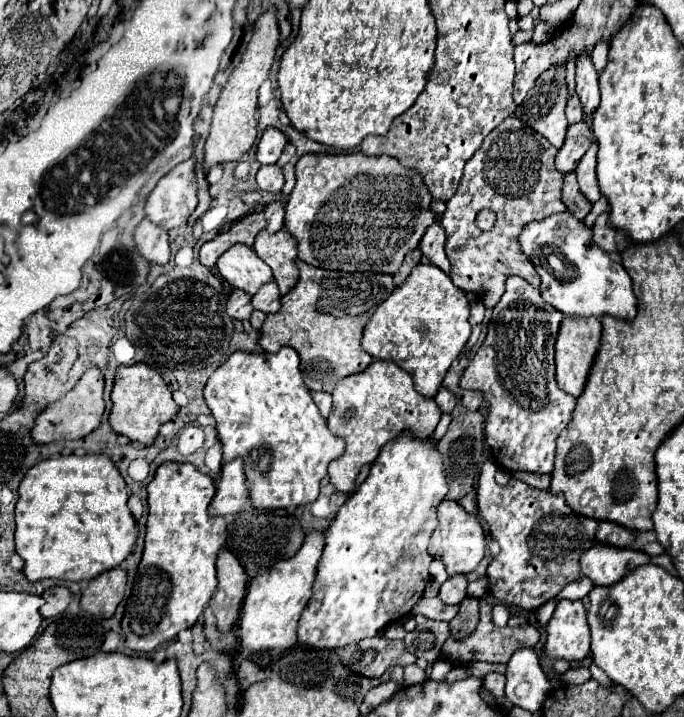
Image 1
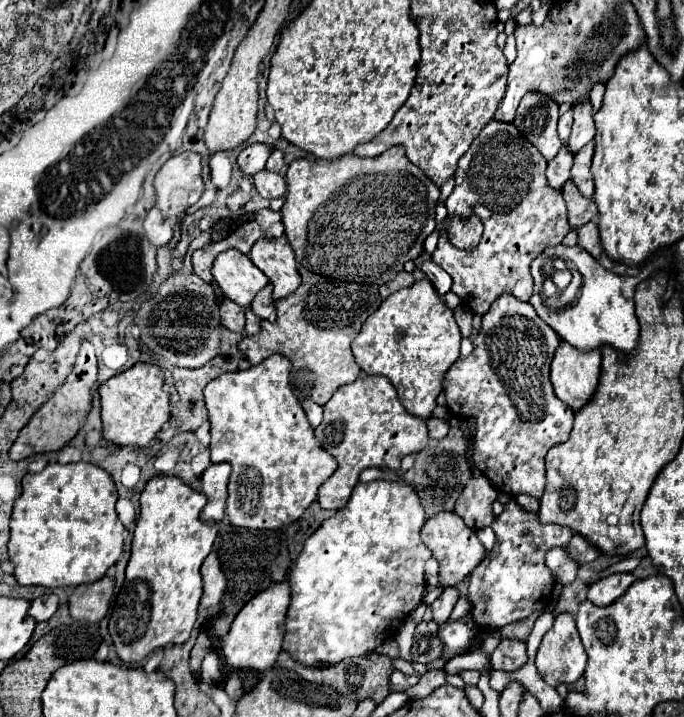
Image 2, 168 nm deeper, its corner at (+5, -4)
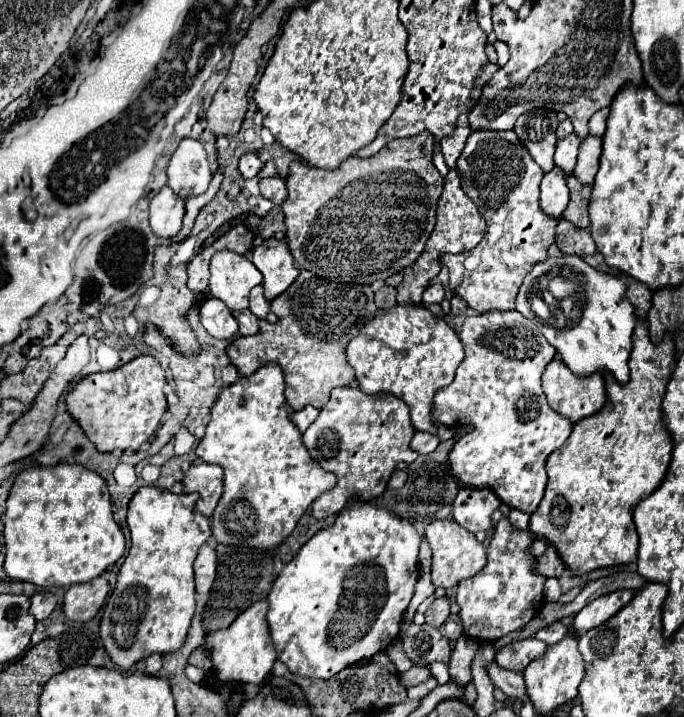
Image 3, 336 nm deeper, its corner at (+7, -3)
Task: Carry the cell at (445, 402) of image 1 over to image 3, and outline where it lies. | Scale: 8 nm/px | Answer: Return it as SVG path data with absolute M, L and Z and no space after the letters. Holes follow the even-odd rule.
M417 431L415 437L411 439L411 447L417 453L431 453L437 449L439 443L441 443L441 439L435 433L425 433L425 431Z

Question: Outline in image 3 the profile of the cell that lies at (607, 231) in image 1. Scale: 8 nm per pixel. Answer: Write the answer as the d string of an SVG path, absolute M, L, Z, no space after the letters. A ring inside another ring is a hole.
M561 219L557 225L557 245L563 253L577 253L581 257L597 253L591 233L587 229L577 229L565 219Z

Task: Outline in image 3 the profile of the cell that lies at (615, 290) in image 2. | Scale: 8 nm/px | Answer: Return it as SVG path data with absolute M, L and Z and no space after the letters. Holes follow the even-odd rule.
M563 255L563 257L571 257L571 265L581 267L581 273L585 275L585 307L581 311L579 321L569 327L569 329L557 329L541 319L535 317L535 313L531 311L531 303L529 299L523 297L523 289L517 295L517 309L529 317L535 319L537 325L541 327L543 335L547 337L547 341L557 349L559 357L563 359L563 363L577 375L589 375L595 371L611 371L619 383L629 381L629 355L631 355L631 339L633 339L633 329L635 329L635 309L629 303L629 299L625 297L625 291L629 287L627 277L613 277L609 273L601 273L595 267L587 265L579 255Z

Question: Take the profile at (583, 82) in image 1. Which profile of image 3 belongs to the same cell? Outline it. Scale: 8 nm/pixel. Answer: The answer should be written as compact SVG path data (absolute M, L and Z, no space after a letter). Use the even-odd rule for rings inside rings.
M571 133L563 139L559 139L557 143L557 151L555 151L555 165L561 167L565 171L565 175L571 175L573 165L577 161L577 153L581 147L581 137L577 133Z

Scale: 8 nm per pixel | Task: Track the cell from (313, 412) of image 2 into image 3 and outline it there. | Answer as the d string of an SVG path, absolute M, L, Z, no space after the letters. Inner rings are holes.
M305 407L305 409L301 409L301 411L291 413L291 419L293 419L293 423L297 425L297 429L303 433L303 431L317 419L317 415L319 415L319 409L315 409L315 407Z

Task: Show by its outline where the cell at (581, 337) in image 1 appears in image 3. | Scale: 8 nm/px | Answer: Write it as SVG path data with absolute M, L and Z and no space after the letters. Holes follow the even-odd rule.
M553 359L545 367L545 373L543 373L543 391L547 395L549 405L557 413L569 417L573 423L583 419L583 417L589 417L589 415L597 413L603 407L603 403L607 401L601 373L591 373L591 375L585 375L585 377L577 377L577 375L573 375L573 371L569 371L569 367L561 359Z

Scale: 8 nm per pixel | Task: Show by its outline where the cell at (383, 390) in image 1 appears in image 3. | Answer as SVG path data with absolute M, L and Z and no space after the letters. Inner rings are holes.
M355 385L335 387L315 423L303 433L303 443L315 461L337 475L335 487L313 501L311 515L315 519L337 515L353 493L367 501L381 495L397 463L411 463L417 459L419 453L409 447L413 435L415 427L409 419L409 409L395 395L365 395L365 391Z

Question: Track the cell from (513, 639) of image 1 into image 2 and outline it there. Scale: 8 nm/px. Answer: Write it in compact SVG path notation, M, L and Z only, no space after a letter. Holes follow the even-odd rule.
M501 640L491 654L493 670L519 670L527 662L527 646L521 640Z

